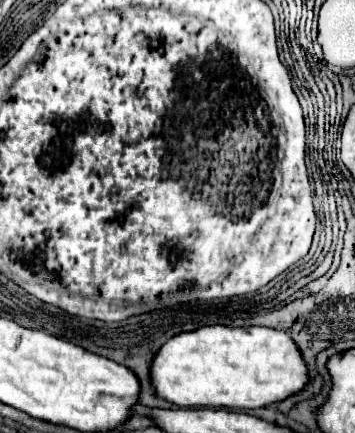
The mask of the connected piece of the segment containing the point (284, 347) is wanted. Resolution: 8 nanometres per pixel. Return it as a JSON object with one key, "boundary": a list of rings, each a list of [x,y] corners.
{"boundary":[[[208,325],[180,333],[162,345],[150,363],[154,393],[178,407],[268,407],[308,383],[296,343],[278,329]]]}

